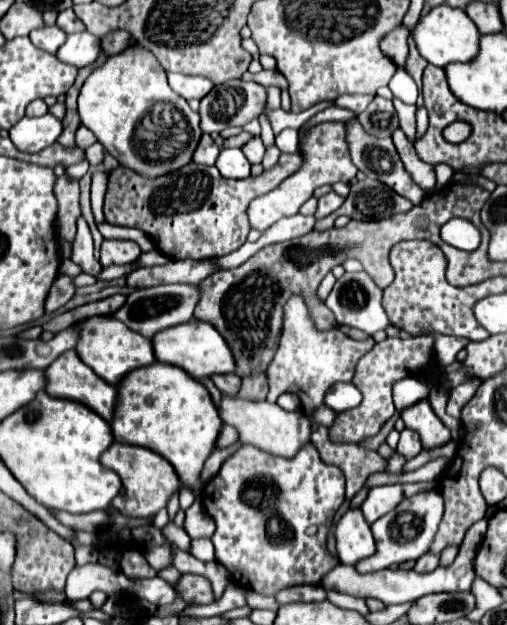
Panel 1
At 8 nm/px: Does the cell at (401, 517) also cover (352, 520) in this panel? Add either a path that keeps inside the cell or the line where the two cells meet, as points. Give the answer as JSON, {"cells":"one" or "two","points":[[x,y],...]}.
{"cells":"two","points":[[355,566],[364,558],[369,558],[376,553],[376,543],[371,531],[371,525]]}

